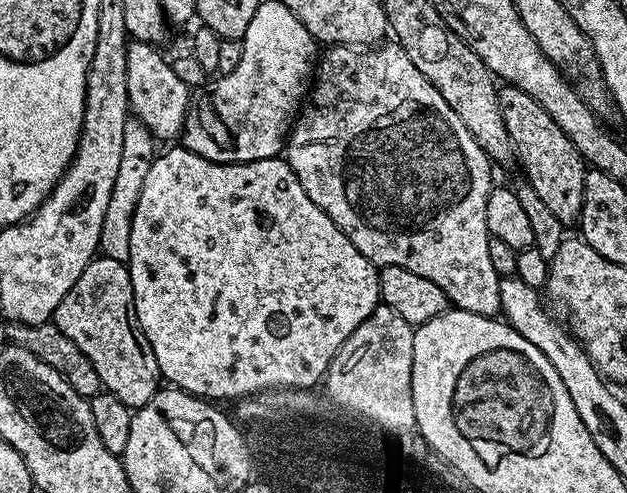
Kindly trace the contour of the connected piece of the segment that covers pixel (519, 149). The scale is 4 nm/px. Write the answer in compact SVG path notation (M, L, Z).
M510 85L498 92L499 108L503 110L503 124L511 138L514 158L523 166L525 182L533 186L543 204L557 220L564 225L575 225L579 222L581 201L585 193L585 177L588 168L583 162L581 153L561 133L561 125L549 117L549 113L529 93Z

